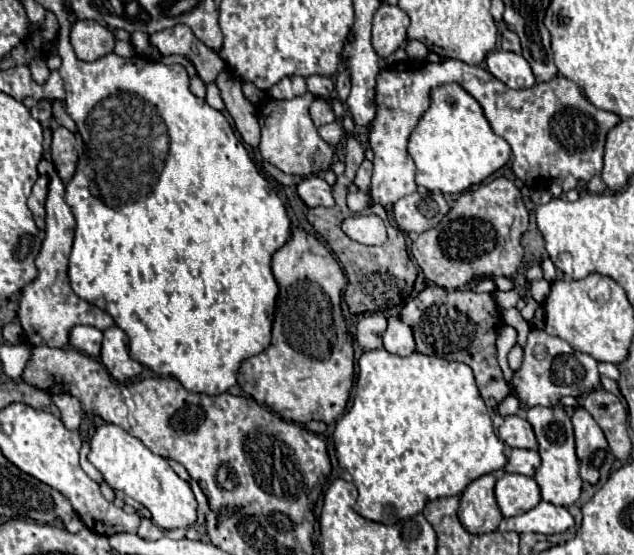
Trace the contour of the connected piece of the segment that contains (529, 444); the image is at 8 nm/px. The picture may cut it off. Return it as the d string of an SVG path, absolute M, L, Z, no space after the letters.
M519 415L505 417L505 423L497 429L497 435L503 443L519 449L537 449L537 439L533 435L533 427L527 419Z

